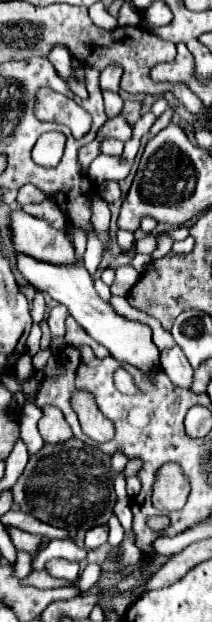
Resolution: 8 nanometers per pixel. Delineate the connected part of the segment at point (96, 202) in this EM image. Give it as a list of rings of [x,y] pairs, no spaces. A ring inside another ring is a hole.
[[[95,194],[91,211],[91,221],[95,230],[99,231],[99,233],[107,231],[108,223],[110,221],[110,210],[108,203],[99,194]]]

